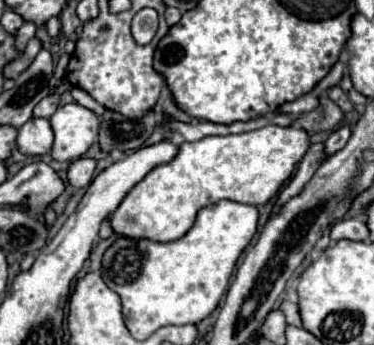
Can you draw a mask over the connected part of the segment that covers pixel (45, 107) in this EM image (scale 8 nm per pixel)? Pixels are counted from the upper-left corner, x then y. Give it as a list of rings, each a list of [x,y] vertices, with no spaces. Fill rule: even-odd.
[[[55,92],[55,94],[43,98],[43,100],[35,106],[33,116],[37,116],[37,118],[51,118],[51,114],[57,110],[57,106],[59,106],[59,94]]]

